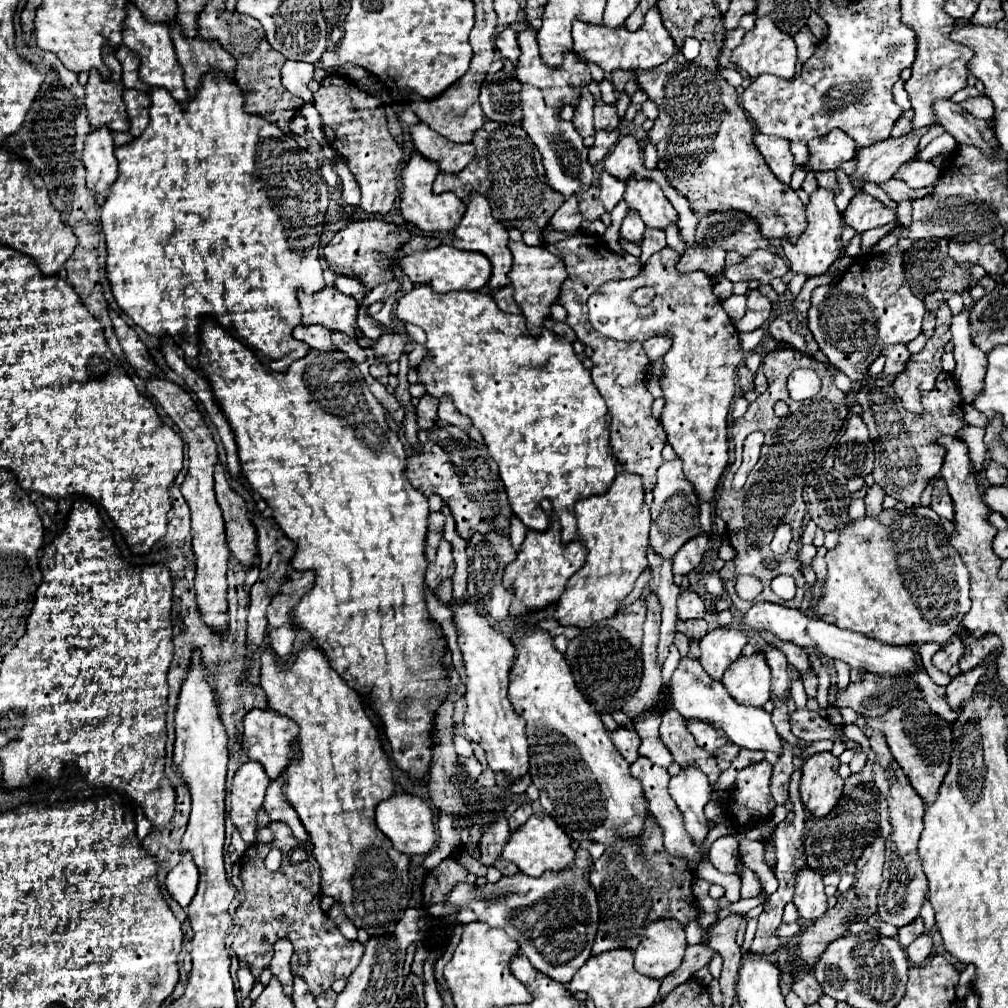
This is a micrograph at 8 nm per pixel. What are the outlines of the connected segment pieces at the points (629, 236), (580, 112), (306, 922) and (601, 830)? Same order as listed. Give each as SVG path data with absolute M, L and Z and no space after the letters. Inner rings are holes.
M629 210L625 220L623 220L623 224L621 224L623 238L629 240L629 242L637 242L639 244L641 238L643 238L643 232L645 232L645 222L637 216L637 212Z
M583 88L577 108L575 108L575 116L573 116L573 126L577 128L577 132L583 136L585 146L593 146L593 136L595 136L595 128L593 128L593 94Z
M271 822L269 830L273 832L275 840L269 844L251 844L241 860L241 880L243 880L243 892L245 900L237 908L239 918L239 934L233 938L233 950L239 956L239 960L249 962L253 976L257 978L259 972L271 962L271 944L279 938L289 938L295 946L293 954L293 972L297 976L303 976L309 984L309 990L319 996L337 978L347 978L353 968L355 960L355 946L357 946L357 962L363 956L363 946L359 940L347 940L339 928L327 918L327 914L321 910L321 876L317 868L317 860L305 860L301 864L291 864L287 858L289 848L297 846L297 840L293 838L289 826L285 822ZM271 848L281 848L283 862L277 872L267 870L265 858ZM307 954L309 962L307 966L301 966L301 956Z
M513 624L511 644L515 646L515 660L509 674L509 700L519 718L527 724L529 774L539 790L539 804L573 840L611 844L617 836L621 836L621 832L625 838L641 834L643 818L649 814L643 788L639 780L631 776L627 760L613 746L595 708L577 690L563 654L555 650L553 638L535 624L525 628Z

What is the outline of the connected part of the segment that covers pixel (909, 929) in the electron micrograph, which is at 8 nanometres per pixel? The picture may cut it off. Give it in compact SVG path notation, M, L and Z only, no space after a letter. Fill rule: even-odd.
M919 916L917 920L913 920L913 924L905 924L903 928L899 928L897 940L899 940L899 944L901 944L903 948L907 948L923 930L925 930L925 928L923 928L923 920L921 920L921 916Z

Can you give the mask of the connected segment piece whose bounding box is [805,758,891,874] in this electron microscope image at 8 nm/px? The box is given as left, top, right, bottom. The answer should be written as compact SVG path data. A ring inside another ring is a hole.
M871 758L863 772L851 774L845 780L845 788L841 794L841 800L837 802L837 808L825 816L825 820L817 820L807 834L805 840L805 854L809 866L819 874L841 872L845 866L845 872L855 872L855 860L861 858L861 852L865 846L869 846L877 836L887 838L891 834L889 826L889 814L887 814L887 802L885 798L875 790L871 780Z

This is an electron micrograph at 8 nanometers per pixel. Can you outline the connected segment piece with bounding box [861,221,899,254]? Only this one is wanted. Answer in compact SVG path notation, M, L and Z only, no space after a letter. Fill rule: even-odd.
M899 221L891 222L885 226L868 230L861 235L861 254L868 254L873 245L881 238L891 233L891 230L899 224Z

